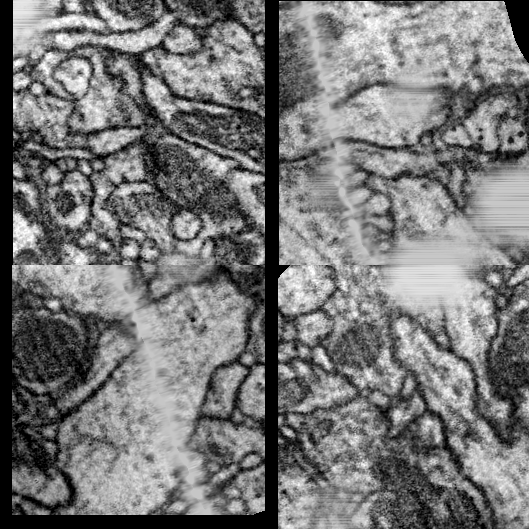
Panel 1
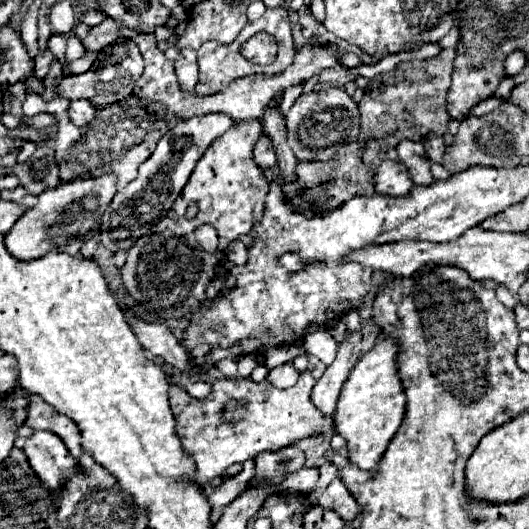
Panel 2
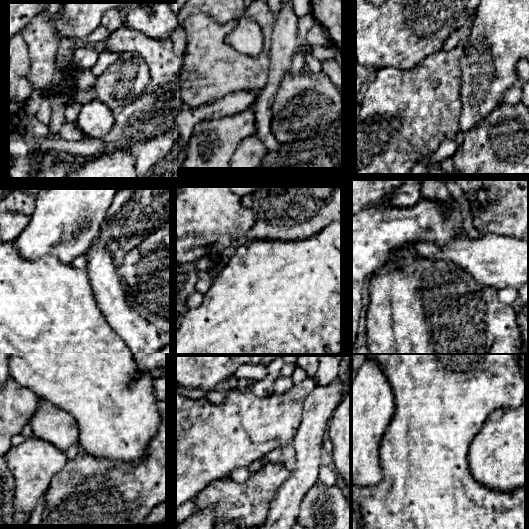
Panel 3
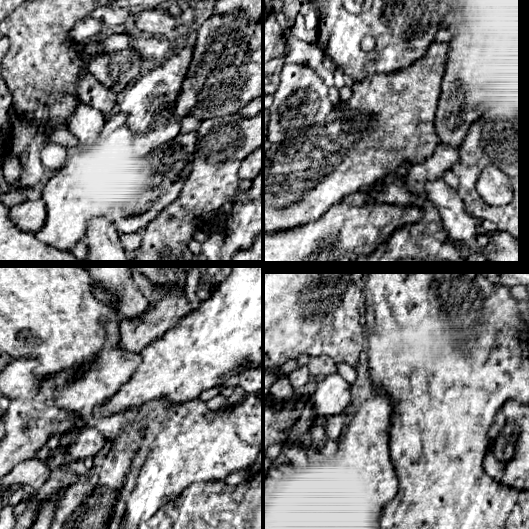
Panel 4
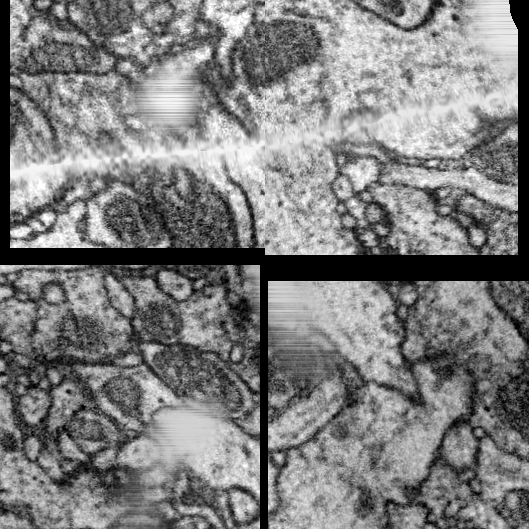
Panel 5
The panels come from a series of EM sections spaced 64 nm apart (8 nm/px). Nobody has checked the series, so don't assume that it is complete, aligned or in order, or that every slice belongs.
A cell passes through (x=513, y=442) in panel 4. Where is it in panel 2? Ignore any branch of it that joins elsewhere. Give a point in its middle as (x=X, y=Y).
(x=510, y=463)

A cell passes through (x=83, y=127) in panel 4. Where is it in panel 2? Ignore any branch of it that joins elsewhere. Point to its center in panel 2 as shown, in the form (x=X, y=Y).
(x=82, y=113)

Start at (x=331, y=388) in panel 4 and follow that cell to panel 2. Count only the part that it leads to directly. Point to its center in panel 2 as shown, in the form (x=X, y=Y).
(x=318, y=342)

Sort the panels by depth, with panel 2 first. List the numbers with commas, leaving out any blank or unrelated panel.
2, 1, 3, 5, 4

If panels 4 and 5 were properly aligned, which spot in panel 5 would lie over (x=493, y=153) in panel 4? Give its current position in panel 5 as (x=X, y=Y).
(x=123, y=17)

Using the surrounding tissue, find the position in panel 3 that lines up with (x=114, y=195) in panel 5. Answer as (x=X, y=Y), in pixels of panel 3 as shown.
(x=329, y=97)

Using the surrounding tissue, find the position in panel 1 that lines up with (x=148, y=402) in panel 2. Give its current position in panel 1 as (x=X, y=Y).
(x=173, y=315)

